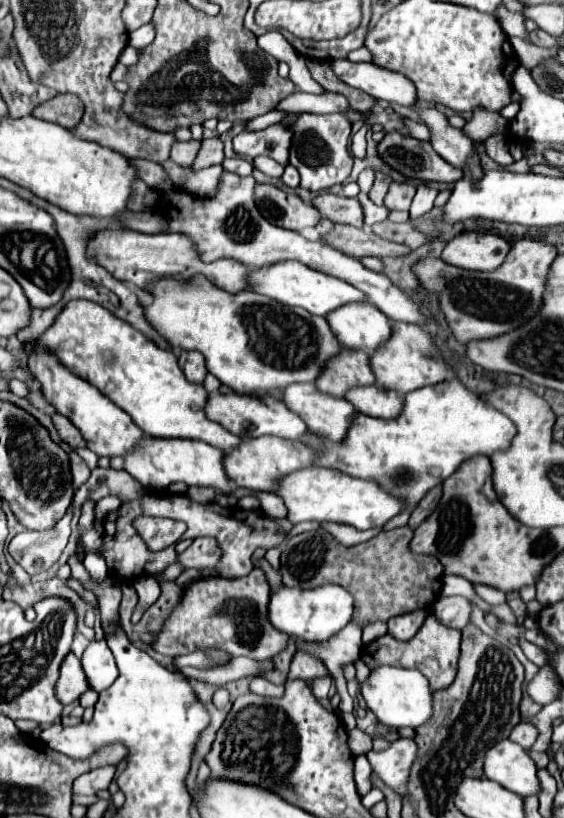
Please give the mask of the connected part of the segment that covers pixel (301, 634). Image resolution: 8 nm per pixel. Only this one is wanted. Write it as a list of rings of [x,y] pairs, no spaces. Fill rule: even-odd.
[[[281,585],[269,597],[269,621],[277,631],[295,635],[301,641],[325,641],[341,631],[353,613],[353,597],[339,585],[323,585],[317,589],[295,589]]]

